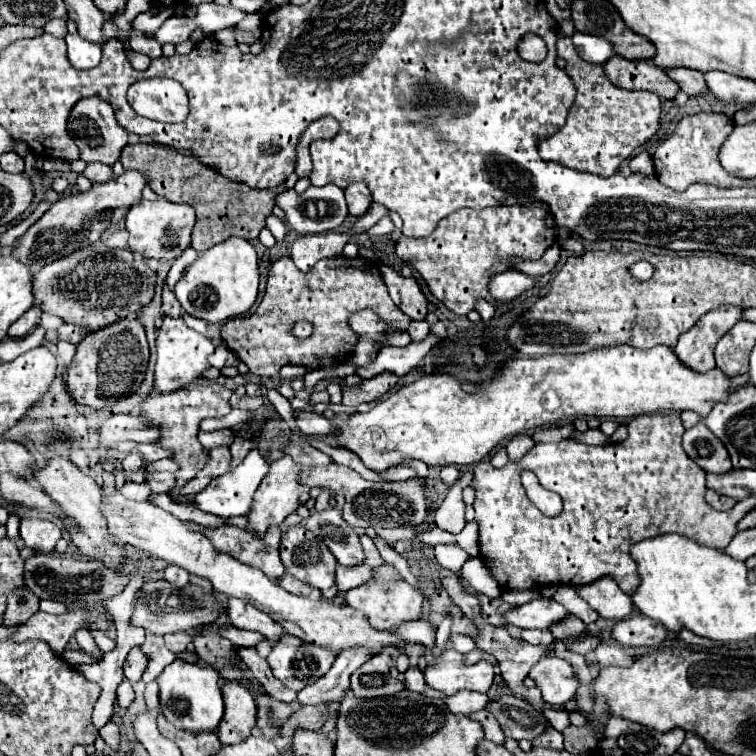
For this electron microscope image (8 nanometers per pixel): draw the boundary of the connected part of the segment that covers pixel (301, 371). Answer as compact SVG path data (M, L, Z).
M286 365L280 369L279 379L281 381L291 381L297 377L304 377L307 372L308 370L305 367Z

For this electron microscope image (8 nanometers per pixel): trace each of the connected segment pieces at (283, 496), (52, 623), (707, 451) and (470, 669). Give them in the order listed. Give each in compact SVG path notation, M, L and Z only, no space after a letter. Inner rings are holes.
M287 455L279 457L279 459L269 467L269 473L267 473L265 479L261 481L259 489L255 491L253 509L249 509L249 513L247 513L247 519L249 519L247 531L257 533L257 535L261 537L271 525L283 523L289 513L295 513L295 511L297 511L297 507L299 507L299 497L309 491L305 485L301 485L301 483L297 481L297 477L299 477L299 465L297 465L291 457L287 457Z
M75 609L69 611L65 615L49 615L39 611L37 615L33 615L25 625L21 625L11 639L21 643L21 641L29 641L29 639L43 639L45 643L49 643L49 647L61 655L67 641L75 635L75 631L79 627L87 627L89 623L95 623L99 631L107 631L113 621L107 613L99 615L97 611L83 611L83 609Z
M705 427L705 445L701 445L701 439L697 439L697 437L689 439L689 455L697 461L705 457L707 473L721 475L721 473L727 473L729 469L733 469L725 445L707 427Z
M445 649L441 657L435 657L435 665L427 667L425 681L429 687L453 695L461 689L487 693L495 677L495 667L489 661L465 665L465 655L455 649Z

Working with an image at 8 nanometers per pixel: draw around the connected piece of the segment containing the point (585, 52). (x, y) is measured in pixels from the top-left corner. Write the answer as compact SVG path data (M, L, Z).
M575 33L573 45L575 45L577 53L581 55L581 59L585 59L587 63L605 63L611 55L615 55L611 43L605 41L603 37L595 37L595 35Z

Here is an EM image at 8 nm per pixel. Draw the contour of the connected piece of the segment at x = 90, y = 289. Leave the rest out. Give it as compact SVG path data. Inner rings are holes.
M77 249L67 257L61 257L37 273L33 273L33 297L43 313L55 315L65 323L95 333L119 319L135 315L137 309L145 307L153 299L157 275L145 263L127 251L111 251L101 259L91 257L87 249Z

